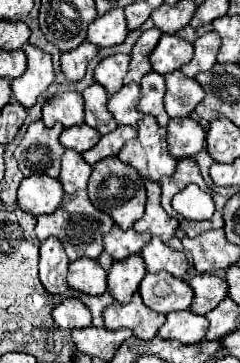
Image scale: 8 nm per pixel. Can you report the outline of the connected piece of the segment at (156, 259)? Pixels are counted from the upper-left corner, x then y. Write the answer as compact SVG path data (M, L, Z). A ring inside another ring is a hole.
M152 237L150 243L142 249L140 255L144 257L148 273L168 271L168 273L172 273L176 277L184 277L184 273L188 271L186 255L180 253L180 251L174 251L166 243L158 241L158 237Z

